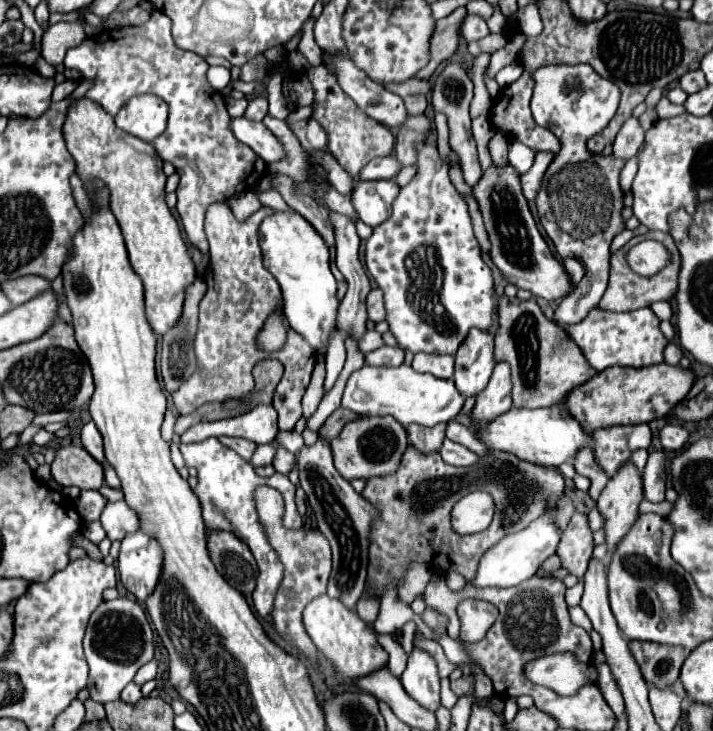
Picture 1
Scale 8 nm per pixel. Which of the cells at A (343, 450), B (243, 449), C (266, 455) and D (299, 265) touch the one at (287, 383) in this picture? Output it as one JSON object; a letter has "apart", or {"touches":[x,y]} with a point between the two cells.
{"A":"apart","B":"apart","C":"apart","D":{"touches":[307,341]}}

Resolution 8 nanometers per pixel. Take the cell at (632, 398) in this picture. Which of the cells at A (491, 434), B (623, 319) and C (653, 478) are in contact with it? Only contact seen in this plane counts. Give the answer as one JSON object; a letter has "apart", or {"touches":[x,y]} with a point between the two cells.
{"A":{"touches":[575,419]},"B":{"touches":[630,366]},"C":"apart"}

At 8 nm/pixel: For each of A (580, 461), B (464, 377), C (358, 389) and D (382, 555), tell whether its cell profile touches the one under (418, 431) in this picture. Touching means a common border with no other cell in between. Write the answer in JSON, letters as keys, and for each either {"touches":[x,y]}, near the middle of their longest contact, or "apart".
{"A":"apart","B":"apart","C":{"touches":[426,425]},"D":{"touches":[421,451]}}

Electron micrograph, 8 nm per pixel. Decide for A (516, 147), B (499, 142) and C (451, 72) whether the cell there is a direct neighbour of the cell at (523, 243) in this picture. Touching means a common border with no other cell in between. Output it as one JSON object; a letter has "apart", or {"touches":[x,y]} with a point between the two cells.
{"A":{"touches":[515,168]},"B":{"touches":[501,164]},"C":{"touches":[479,179]}}

